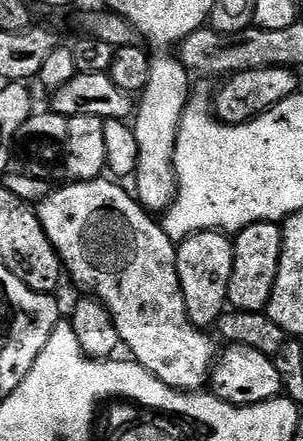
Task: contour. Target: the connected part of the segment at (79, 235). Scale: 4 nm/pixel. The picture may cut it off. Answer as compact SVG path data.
M100 179L97 181L71 181L60 187L52 188L51 193L44 201L38 202L37 212L39 214L39 222L45 231L45 235L49 239L49 243L53 243L53 247L59 253L59 259L62 268L83 288L84 294L90 295L109 311L109 315L113 315L113 323L117 327L117 335L119 336L122 348L128 349L130 356L141 367L145 367L145 371L149 371L157 379L161 379L161 383L165 383L174 389L180 389L183 393L198 393L211 380L211 371L217 360L217 348L211 342L211 333L204 331L199 326L194 325L189 319L187 308L185 307L185 295L181 291L181 279L179 272L175 266L176 242L169 239L169 235L165 235L162 224L152 214L148 213L138 200L130 192L127 193L122 189L120 182L115 179Z

